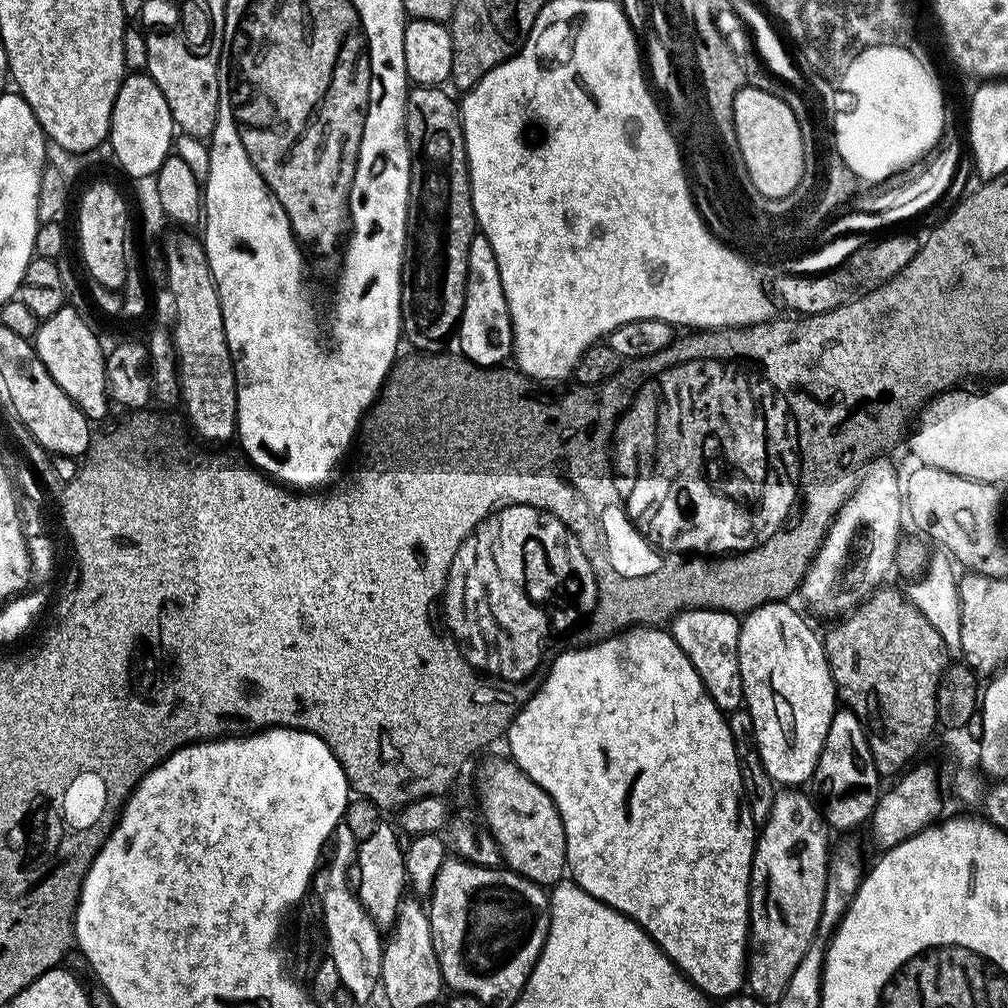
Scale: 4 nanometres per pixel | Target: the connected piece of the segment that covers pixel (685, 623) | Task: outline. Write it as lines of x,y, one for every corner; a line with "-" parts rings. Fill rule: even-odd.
686,610
679,612
670,622
670,634
674,642
690,658
694,670
704,679
704,689
720,707
721,712
731,714
744,704
744,687
738,666
738,638
741,617
735,612
718,610

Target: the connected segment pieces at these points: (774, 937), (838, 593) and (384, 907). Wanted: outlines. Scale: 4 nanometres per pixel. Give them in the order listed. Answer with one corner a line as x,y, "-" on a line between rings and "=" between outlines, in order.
804,790
777,791
776,801
770,810
770,818
759,829
756,851
752,853
752,879
748,890
750,939
746,945
748,949
746,988
751,995
763,1000
768,1006
775,1006
782,998
782,994
786,994
786,986
790,978
794,978
798,962
802,962
806,950
817,939
816,931
820,925
830,863
830,848
828,852
830,832
817,801
809,796
=
877,458
863,469
852,497
844,503
838,515
832,517
832,525
824,535
822,546
816,551
812,565
800,583
799,595
804,595
808,608
820,616
844,618
856,611
877,588
885,583
888,575
893,575
896,554
901,551
900,531
906,524
906,492
902,487
902,476
888,458
=
381,822
374,834
370,838
359,841
356,845
356,854
354,861
354,882
356,878
356,886
354,884
354,893
360,904
365,908
366,914
370,916
373,922
380,930
391,929
396,922
396,912
400,909
400,901
402,893
400,887
403,889
406,884
406,877
404,874
404,852
398,848
397,829
391,828
387,822

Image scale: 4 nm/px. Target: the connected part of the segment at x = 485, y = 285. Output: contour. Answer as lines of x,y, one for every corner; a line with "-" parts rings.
478,234
470,242
468,269
466,270
466,298
460,315
458,337
459,351
483,368
494,368
505,363
512,356
512,319
502,290
502,278
498,274
498,262
490,242

